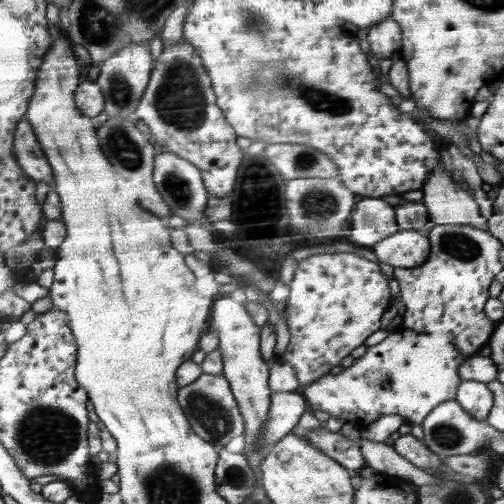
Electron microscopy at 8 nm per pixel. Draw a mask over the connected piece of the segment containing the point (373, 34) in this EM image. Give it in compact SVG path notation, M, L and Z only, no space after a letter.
M390 16L378 25L370 27L365 42L368 42L365 44L368 52L375 55L378 63L382 59L390 59L394 53L400 52L404 43L404 33L397 20Z

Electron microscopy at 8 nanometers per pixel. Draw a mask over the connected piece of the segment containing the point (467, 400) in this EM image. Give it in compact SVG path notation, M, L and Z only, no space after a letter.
M463 380L454 399L474 418L486 420L493 405L493 398L494 395L485 382Z

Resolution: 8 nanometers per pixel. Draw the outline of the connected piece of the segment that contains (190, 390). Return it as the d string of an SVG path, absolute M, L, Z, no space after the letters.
M202 373L194 382L178 389L177 398L182 398L182 410L190 414L190 422L194 422L194 430L206 438L206 442L214 442L220 452L224 446L244 430L244 419L240 414L236 399L232 394L228 380L220 374Z

